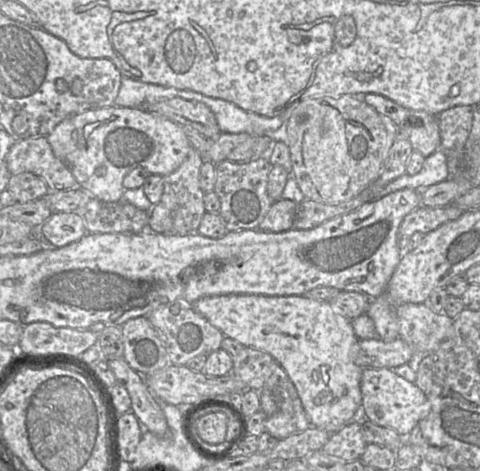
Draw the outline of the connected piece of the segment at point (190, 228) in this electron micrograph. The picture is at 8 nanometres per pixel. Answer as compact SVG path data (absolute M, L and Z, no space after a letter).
M192 148L183 163L172 173L163 177L163 193L160 201L149 211L148 228L159 234L187 235L197 232L206 210L204 207L204 192L200 187L199 176L203 159Z

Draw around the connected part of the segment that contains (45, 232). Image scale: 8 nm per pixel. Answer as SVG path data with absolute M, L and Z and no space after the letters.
M54 212L41 225L41 233L51 245L61 247L81 239L86 228L76 212Z

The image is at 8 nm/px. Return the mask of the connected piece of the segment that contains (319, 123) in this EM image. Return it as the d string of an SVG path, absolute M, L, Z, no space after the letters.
M315 96L298 102L286 116L281 135L289 147L290 176L305 199L325 205L339 205L357 196L383 170L398 128L387 116L377 112L361 96Z

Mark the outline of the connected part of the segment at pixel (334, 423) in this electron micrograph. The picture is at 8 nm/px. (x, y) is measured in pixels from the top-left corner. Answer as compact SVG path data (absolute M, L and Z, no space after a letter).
M229 294L203 297L191 306L225 337L272 356L293 382L311 426L335 433L359 417L362 409L360 382L364 369L355 363L359 339L351 320L335 313L327 301L309 299L304 295Z

